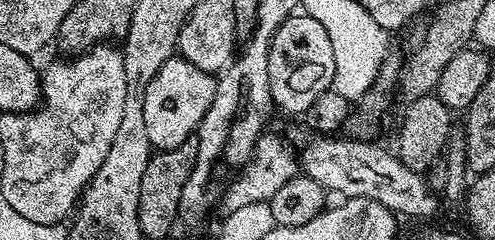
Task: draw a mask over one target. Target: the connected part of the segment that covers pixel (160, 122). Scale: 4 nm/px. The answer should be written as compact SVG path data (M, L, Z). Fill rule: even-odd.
M182 56L161 64L161 72L149 80L143 97L145 132L149 132L149 140L156 151L177 148L177 144L198 131L205 112L209 112L209 104L213 104L216 81L216 75L206 74Z

